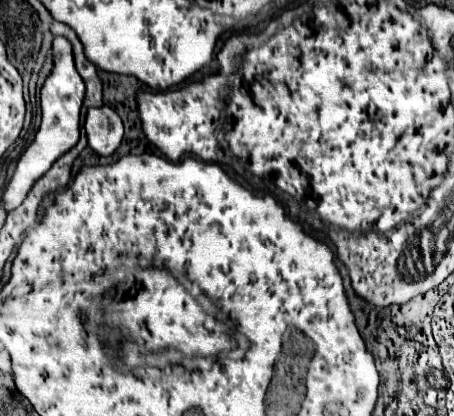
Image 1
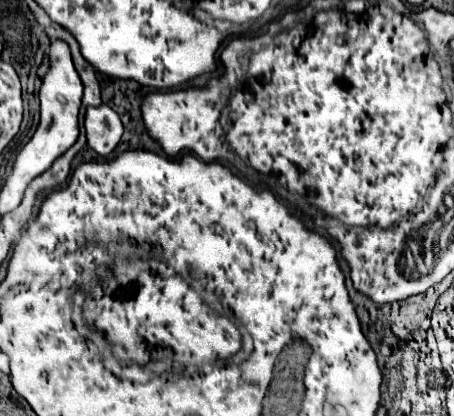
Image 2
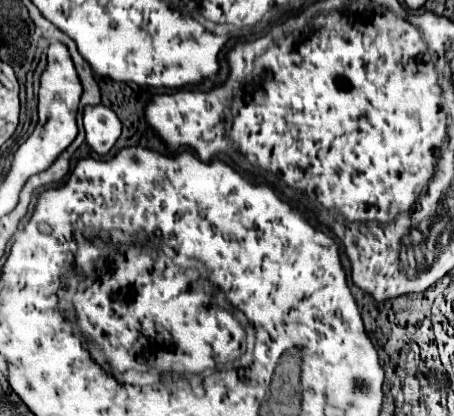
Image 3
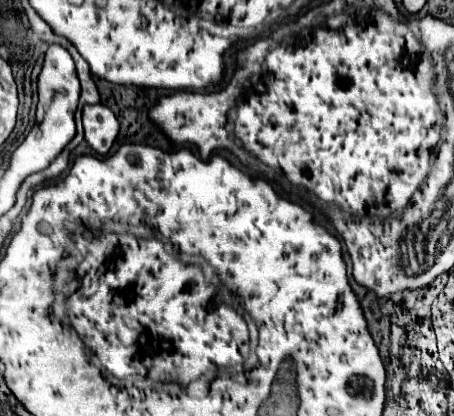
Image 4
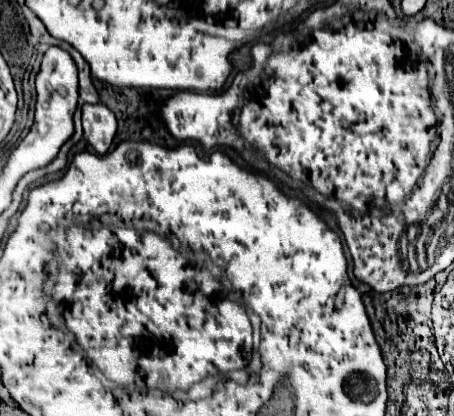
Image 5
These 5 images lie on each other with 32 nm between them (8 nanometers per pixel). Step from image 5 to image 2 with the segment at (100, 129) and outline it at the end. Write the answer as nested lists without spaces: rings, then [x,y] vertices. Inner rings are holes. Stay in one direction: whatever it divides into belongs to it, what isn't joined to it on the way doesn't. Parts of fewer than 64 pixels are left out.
[[[104,104],[86,110],[84,128],[86,128],[88,146],[96,150],[100,156],[108,156],[120,144],[124,130],[118,114]]]

